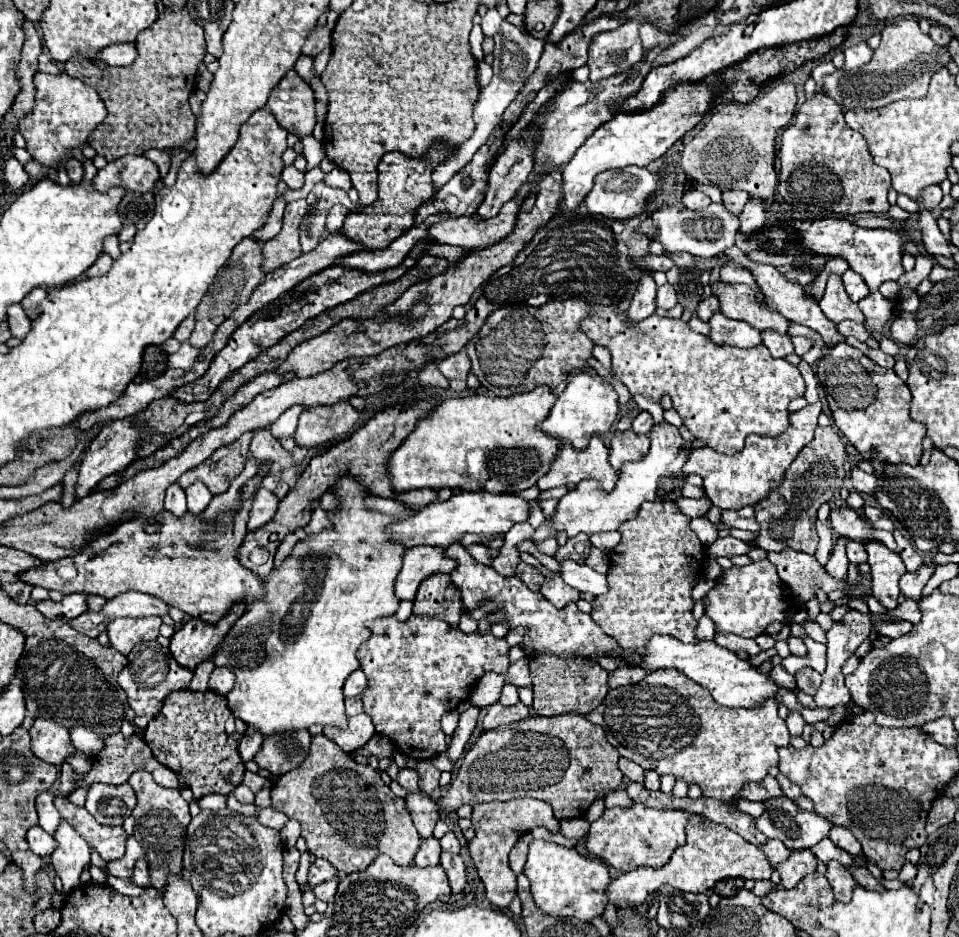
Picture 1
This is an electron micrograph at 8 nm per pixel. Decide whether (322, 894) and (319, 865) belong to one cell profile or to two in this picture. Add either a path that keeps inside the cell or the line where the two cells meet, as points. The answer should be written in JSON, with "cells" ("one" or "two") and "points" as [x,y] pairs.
{"cells":"two","points":[[312,889],[316,885],[332,880],[335,876],[338,876],[339,874]]}

